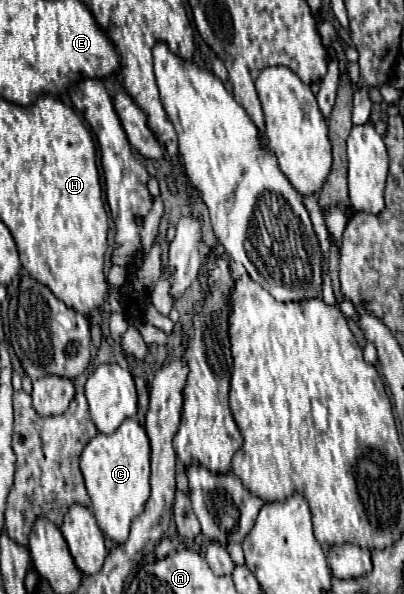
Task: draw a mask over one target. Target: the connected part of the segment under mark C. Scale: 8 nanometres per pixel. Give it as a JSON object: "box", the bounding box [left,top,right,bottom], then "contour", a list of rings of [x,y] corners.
{"box":[81,418,149,544],"contour":[[[127,418],[113,434],[97,434],[83,448],[81,474],[101,532],[113,542],[123,544],[129,536],[131,520],[141,514],[149,498],[149,438],[145,428]]]}

